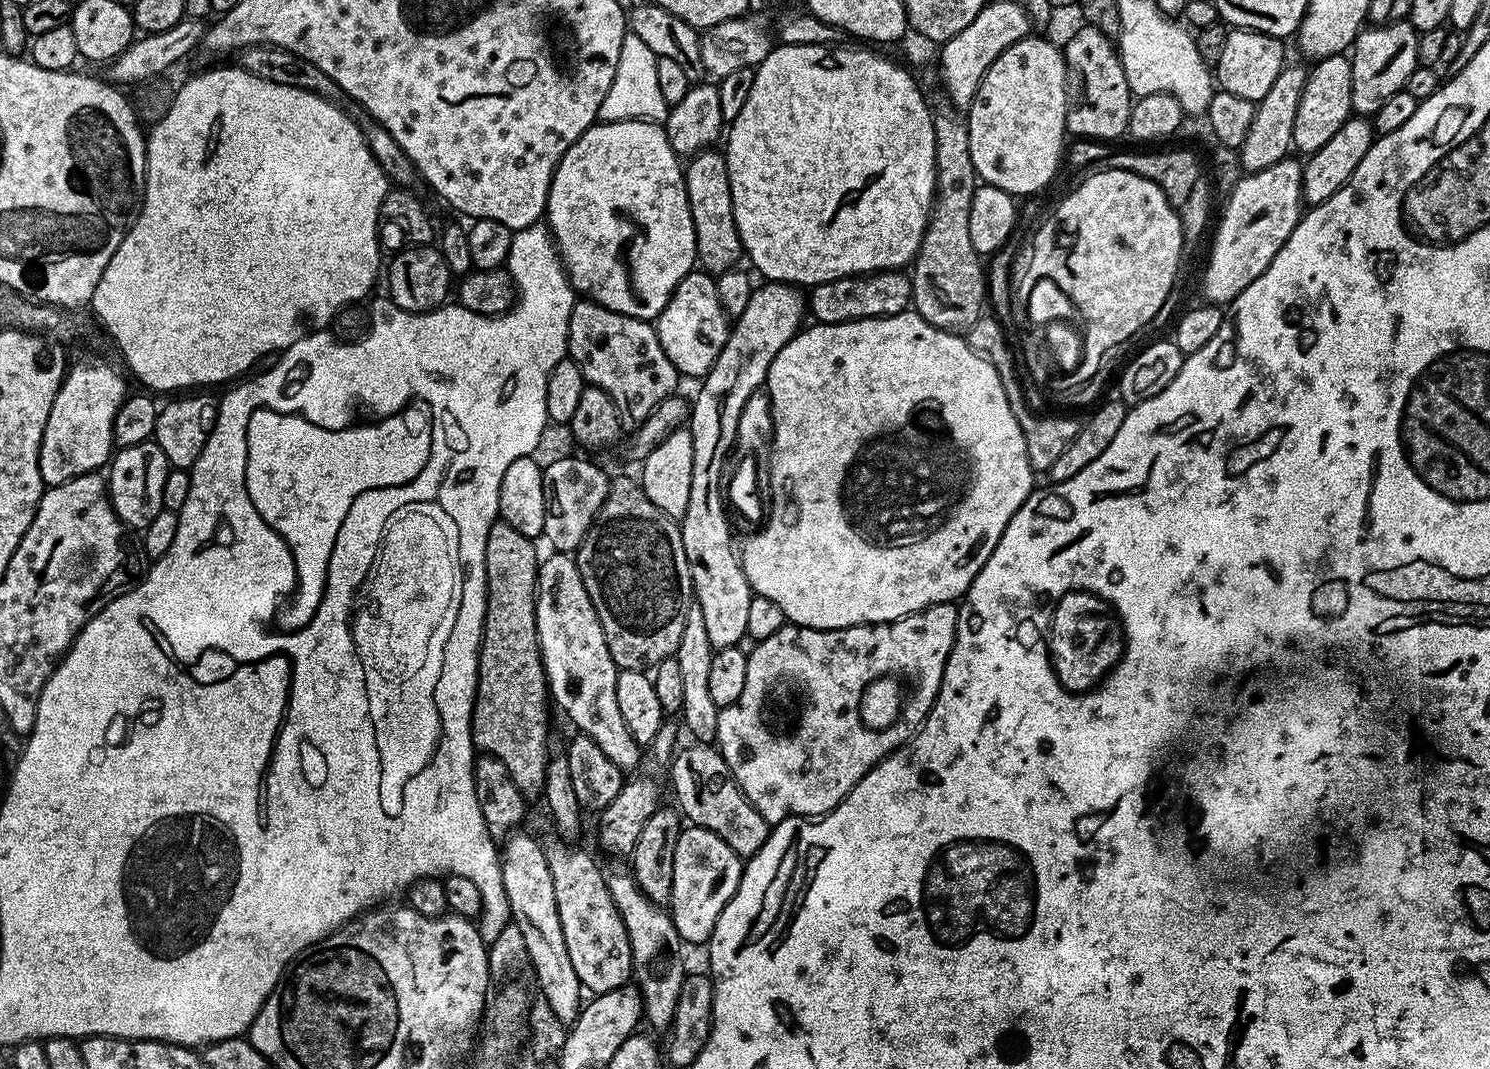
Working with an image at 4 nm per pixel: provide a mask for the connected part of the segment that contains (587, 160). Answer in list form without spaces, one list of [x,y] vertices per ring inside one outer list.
[[[606,120],[591,124],[580,135],[578,142],[562,154],[558,166],[554,170],[554,178],[550,182],[548,191],[548,207],[546,209],[546,223],[552,233],[552,239],[559,251],[560,261],[564,264],[564,270],[568,273],[568,281],[573,289],[581,297],[593,300],[603,308],[614,310],[618,314],[626,314],[630,318],[638,318],[649,322],[655,321],[662,314],[666,302],[674,294],[678,282],[686,278],[697,267],[696,259],[696,235],[694,234],[694,218],[690,210],[690,202],[686,194],[686,182],[684,181],[684,168],[681,157],[670,146],[670,138],[664,133],[659,123],[650,120]]]

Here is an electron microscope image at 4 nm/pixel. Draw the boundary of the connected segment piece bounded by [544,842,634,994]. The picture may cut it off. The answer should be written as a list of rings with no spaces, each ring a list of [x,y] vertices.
[[[571,843],[548,844],[544,853],[550,866],[550,874],[554,878],[554,898],[558,906],[558,918],[562,922],[562,938],[566,938],[566,954],[570,954],[570,962],[574,966],[574,974],[578,974],[581,985],[589,988],[589,993],[599,994],[622,987],[633,979],[632,955],[630,940],[620,917],[620,912],[614,906],[614,898],[610,898],[610,890],[605,873],[600,873],[596,860],[588,852],[580,848],[571,848]]]

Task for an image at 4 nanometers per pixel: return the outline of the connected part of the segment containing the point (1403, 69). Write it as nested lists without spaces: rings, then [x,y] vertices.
[[[1407,19],[1394,20],[1391,24],[1368,26],[1356,35],[1356,43],[1350,49],[1350,59],[1352,62],[1352,111],[1357,117],[1375,117],[1378,106],[1382,106],[1382,102],[1386,102],[1386,98],[1391,98],[1393,94],[1407,89],[1410,74],[1414,74],[1414,70],[1420,64],[1419,41],[1420,33]]]

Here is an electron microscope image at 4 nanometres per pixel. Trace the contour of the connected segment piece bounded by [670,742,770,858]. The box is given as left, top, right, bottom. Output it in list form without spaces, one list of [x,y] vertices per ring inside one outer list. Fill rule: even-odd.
[[[699,742],[689,745],[689,748],[681,747],[673,755],[670,765],[672,792],[676,795],[675,803],[683,819],[689,825],[718,834],[718,838],[722,838],[722,842],[726,842],[726,846],[741,858],[758,854],[770,831],[768,820],[762,818],[762,814],[758,814],[758,810],[754,810],[745,798],[719,747]]]

